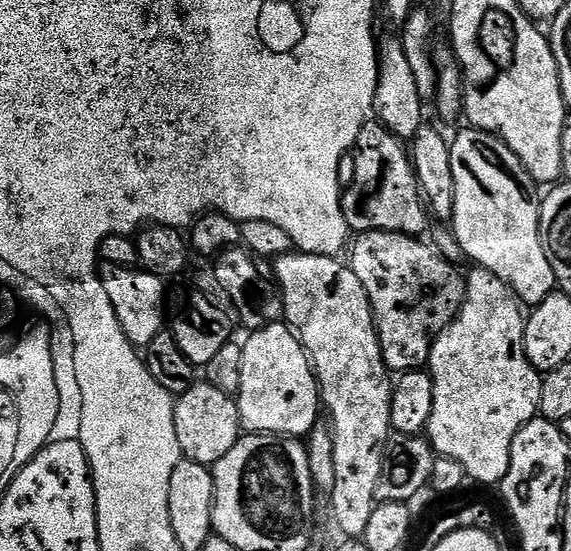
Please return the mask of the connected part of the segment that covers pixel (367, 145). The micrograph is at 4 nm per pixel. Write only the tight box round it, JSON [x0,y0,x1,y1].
[340,121,430,237]

